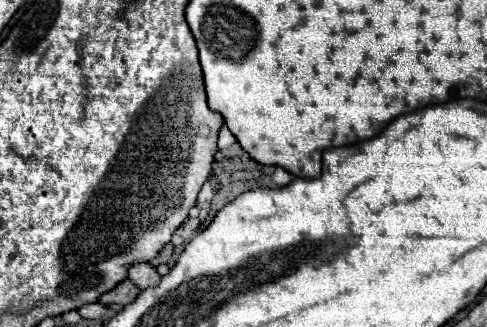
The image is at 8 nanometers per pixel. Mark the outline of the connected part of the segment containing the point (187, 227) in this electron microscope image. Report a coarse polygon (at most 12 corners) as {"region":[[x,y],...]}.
{"region":[[198,218],[188,220],[172,234],[174,246],[186,244],[200,226]]}

